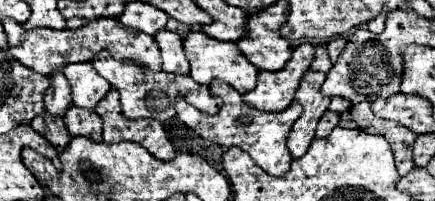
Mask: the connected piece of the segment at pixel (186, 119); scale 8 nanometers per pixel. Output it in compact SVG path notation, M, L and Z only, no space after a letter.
M212 81L212 93L222 97L222 107L220 107L220 111L216 115L198 113L196 107L192 107L192 105L188 105L188 101L184 101L184 97L178 97L176 99L176 115L178 115L178 119L184 125L188 125L190 129L194 129L202 139L208 139L208 141L218 143L222 147L238 145L268 175L284 175L290 169L290 161L292 161L292 155L286 149L286 137L288 137L290 127L294 125L294 121L300 117L302 105L298 101L294 101L284 111L278 111L278 113L258 111L258 109L252 109L250 105L244 105L242 95L236 89L232 89L230 85L224 85L222 81Z

